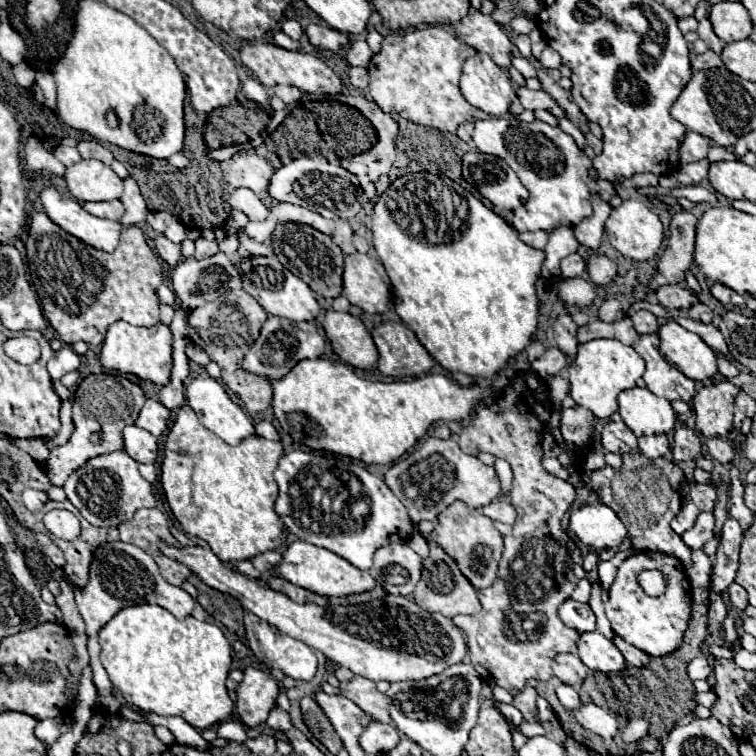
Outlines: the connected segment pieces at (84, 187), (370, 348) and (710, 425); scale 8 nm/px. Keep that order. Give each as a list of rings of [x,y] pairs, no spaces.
[[[81,160],[67,168],[69,192],[79,200],[115,200],[123,196],[123,180],[99,160]]]
[[[327,310],[323,320],[325,334],[331,340],[335,354],[349,366],[371,370],[377,366],[379,352],[377,346],[365,328],[365,324],[347,312]]]
[[[731,382],[705,384],[693,398],[695,430],[699,430],[705,438],[727,436],[733,428],[737,392],[739,388]]]

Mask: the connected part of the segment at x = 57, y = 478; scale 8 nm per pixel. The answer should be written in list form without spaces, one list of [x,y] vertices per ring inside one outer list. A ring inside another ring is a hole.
[[[99,374],[99,376],[87,376],[81,380],[77,392],[75,392],[75,414],[73,414],[73,424],[75,430],[71,438],[67,440],[65,446],[57,446],[51,450],[51,456],[47,460],[47,476],[55,486],[63,486],[65,480],[81,468],[87,460],[111,452],[121,452],[125,450],[123,446],[123,428],[127,424],[133,424],[139,416],[141,406],[145,404],[145,394],[143,390],[129,382],[123,376],[113,376],[113,374]]]

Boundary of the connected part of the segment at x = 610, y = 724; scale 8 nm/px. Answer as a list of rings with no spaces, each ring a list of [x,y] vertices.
[[[585,704],[581,708],[577,708],[575,718],[579,720],[579,724],[603,738],[611,738],[615,736],[615,728],[617,728],[617,720],[613,714],[609,714],[607,710],[591,704]]]

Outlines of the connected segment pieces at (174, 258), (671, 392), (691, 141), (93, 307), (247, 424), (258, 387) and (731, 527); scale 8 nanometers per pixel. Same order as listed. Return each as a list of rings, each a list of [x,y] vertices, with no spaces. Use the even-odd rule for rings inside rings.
[[[159,236],[159,238],[155,238],[155,246],[157,246],[159,256],[161,256],[171,268],[175,268],[175,266],[179,264],[179,260],[181,260],[181,244],[175,244],[175,242],[167,240],[165,236]]]
[[[641,334],[633,348],[645,358],[647,370],[643,380],[647,388],[655,396],[663,396],[665,400],[683,400],[689,402],[695,394],[695,382],[689,380],[683,372],[671,366],[659,350],[659,336],[657,334]]]
[[[687,132],[683,142],[681,142],[681,150],[679,150],[679,156],[681,156],[681,162],[683,164],[689,164],[689,162],[699,162],[707,156],[709,152],[709,140],[697,132]]]
[[[35,212],[25,248],[31,282],[39,294],[43,314],[65,344],[73,346],[83,340],[99,346],[107,328],[119,320],[145,328],[159,324],[155,290],[163,282],[163,266],[139,226],[123,228],[117,250],[103,252],[65,232],[45,212]]]
[[[209,376],[207,378],[195,378],[187,386],[187,404],[195,410],[199,422],[207,430],[211,430],[213,434],[217,434],[219,438],[223,438],[229,444],[239,444],[239,440],[255,434],[255,426],[249,420],[249,416],[245,414],[245,410],[229,398],[225,386],[219,384],[215,378],[209,378]]]
[[[233,290],[231,294],[225,294],[219,300],[213,300],[213,302],[207,302],[207,304],[195,308],[187,320],[189,320],[191,340],[199,348],[203,348],[213,362],[219,364],[223,382],[227,384],[229,390],[233,390],[239,396],[243,408],[251,416],[265,412],[271,406],[271,398],[273,398],[271,380],[267,376],[253,374],[253,372],[247,372],[241,368],[245,354],[253,346],[253,342],[259,338],[259,330],[261,330],[263,322],[267,320],[267,312],[261,308],[261,304],[255,298],[251,298],[249,294]]]
[[[727,518],[723,524],[721,544],[715,554],[711,582],[709,582],[709,592],[717,596],[723,596],[727,588],[735,582],[735,576],[739,570],[741,536],[743,536],[743,528],[739,526],[739,522],[735,518]]]

